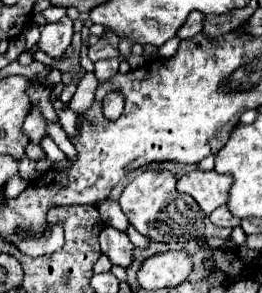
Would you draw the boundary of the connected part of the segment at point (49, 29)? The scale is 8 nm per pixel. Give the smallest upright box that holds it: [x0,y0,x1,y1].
[38,17,74,57]

